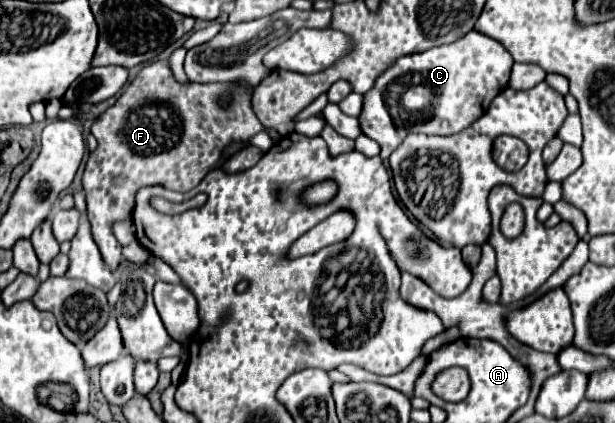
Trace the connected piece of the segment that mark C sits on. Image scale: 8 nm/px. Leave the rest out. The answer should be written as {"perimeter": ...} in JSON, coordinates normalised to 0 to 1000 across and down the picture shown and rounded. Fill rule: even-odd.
{"perimeter":[[[774,69],[732,106],[650,135],[592,225],[592,258],[582,277],[585,305],[621,348],[621,381],[631,381],[634,362],[667,314],[738,319],[784,277],[800,234],[826,201],[833,149],[833,130],[807,92]]]}

